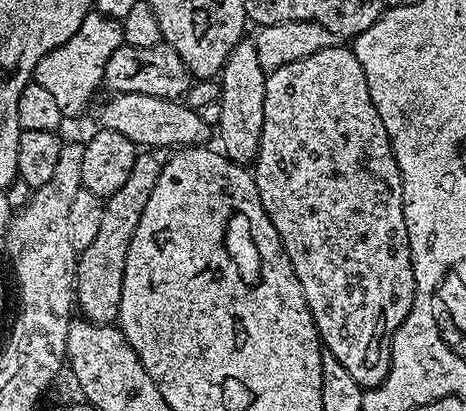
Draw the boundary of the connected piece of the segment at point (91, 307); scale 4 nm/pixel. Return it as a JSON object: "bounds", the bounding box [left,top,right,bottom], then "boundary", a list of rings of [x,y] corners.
{"bounds":[76,148,169,324],"boundary":[[[144,148],[130,168],[130,176],[114,196],[104,202],[102,224],[90,248],[79,251],[76,259],[76,300],[85,319],[97,324],[112,324],[120,317],[122,304],[122,276],[126,272],[126,252],[130,252],[130,240],[134,240],[134,228],[142,220],[142,211],[146,209],[146,200],[158,184],[158,176],[168,162],[169,151],[164,148]]]}

